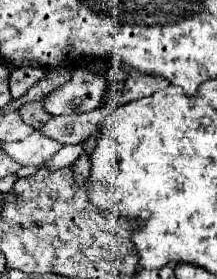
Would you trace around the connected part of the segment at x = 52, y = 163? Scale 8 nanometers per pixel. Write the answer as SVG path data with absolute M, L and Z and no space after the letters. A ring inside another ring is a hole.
M66 144L66 146L62 146L52 158L48 158L42 166L48 168L48 170L60 170L60 168L64 168L64 166L72 166L72 164L76 162L76 158L78 158L82 152L86 152L86 150L88 150L88 148L82 146L82 144Z

